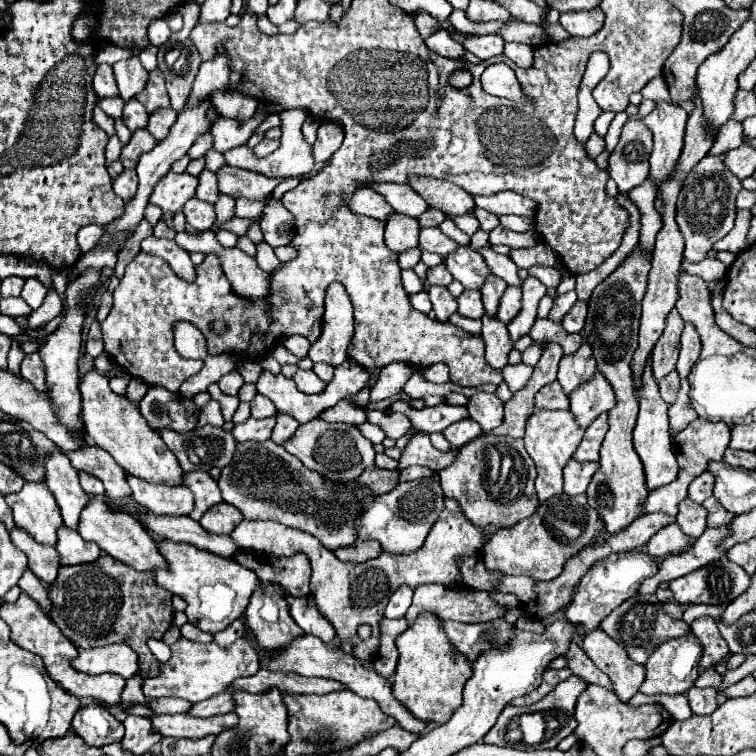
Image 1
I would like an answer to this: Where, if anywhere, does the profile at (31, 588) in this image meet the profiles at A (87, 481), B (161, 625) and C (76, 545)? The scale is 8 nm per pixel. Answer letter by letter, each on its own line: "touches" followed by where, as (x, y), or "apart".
A: apart
B: touches (49, 600)
C: apart

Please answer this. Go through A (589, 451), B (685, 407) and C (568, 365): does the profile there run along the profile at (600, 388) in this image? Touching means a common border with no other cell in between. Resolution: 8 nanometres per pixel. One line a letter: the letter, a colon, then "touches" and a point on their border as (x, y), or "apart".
A: touches (594, 419)
B: apart
C: touches (583, 384)

